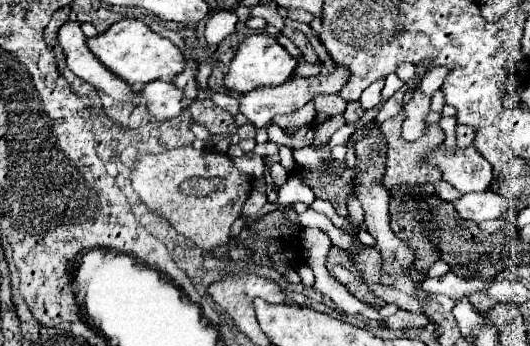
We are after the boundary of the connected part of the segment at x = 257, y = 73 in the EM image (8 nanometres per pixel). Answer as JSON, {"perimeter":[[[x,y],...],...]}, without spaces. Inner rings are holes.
{"perimeter":[[[249,35],[247,39],[243,39],[243,43],[235,49],[235,55],[231,59],[229,65],[229,73],[223,79],[223,85],[229,91],[237,91],[237,93],[247,93],[255,87],[275,87],[287,81],[287,77],[293,73],[295,69],[295,59],[285,51],[285,47],[281,47],[273,37],[269,35]]]}

